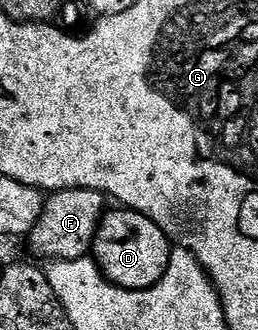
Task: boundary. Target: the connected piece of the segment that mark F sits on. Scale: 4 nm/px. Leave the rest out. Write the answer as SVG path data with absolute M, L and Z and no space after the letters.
M76 188L51 193L46 199L40 220L28 236L31 248L42 258L58 258L59 263L87 257L94 245L94 237L98 235L98 223L107 209L106 202L107 195L98 190Z

